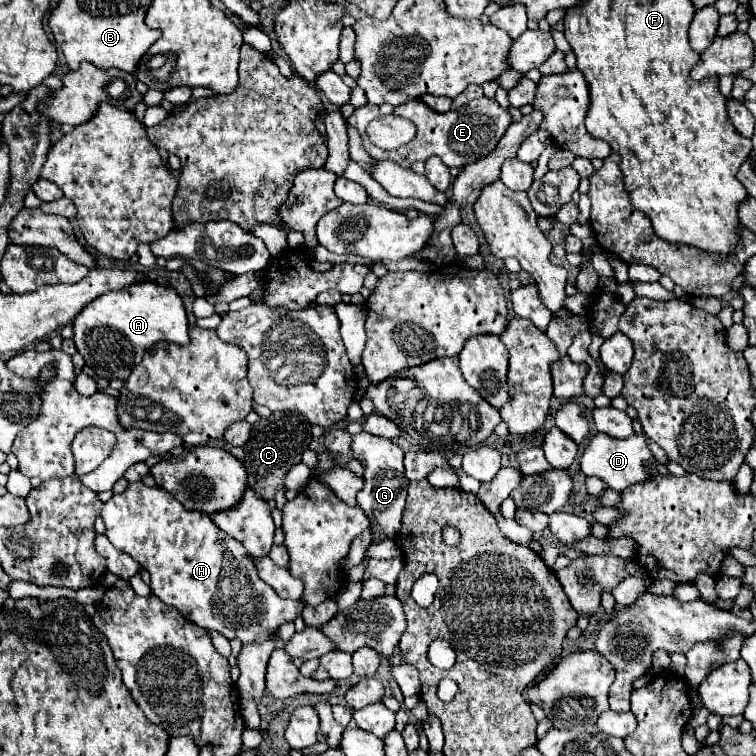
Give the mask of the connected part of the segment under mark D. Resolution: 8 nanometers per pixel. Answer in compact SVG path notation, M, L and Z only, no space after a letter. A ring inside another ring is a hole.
M597 433L585 447L585 453L581 457L581 471L587 477L597 477L597 479L605 481L607 487L613 491L623 491L639 481L647 481L653 475L657 475L655 459L653 459L651 451L647 449L643 433L641 435L633 433L631 437L625 437L625 439L613 439L609 435Z

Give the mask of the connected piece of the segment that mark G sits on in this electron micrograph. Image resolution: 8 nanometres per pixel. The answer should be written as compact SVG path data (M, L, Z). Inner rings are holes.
M359 433L353 435L353 445L351 445L353 457L365 467L365 485L363 489L357 493L357 503L359 507L365 511L365 515L369 519L375 519L377 525L389 535L395 537L397 535L397 527L399 527L399 519L405 507L405 497L407 497L407 485L409 481L405 479L405 471L403 471L403 449L393 443L391 439L383 439L383 437L375 437L369 433Z

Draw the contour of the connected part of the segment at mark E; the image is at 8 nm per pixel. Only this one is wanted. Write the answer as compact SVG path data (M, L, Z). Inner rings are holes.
M487 97L475 99L469 105L463 105L461 109L447 111L447 113L437 113L431 107L423 105L423 101L409 101L407 105L399 105L399 107L393 107L393 105L377 107L377 105L367 103L365 107L359 107L353 111L353 115L347 119L347 125L359 129L362 145L373 157L389 157L389 159L397 161L401 167L409 169L415 161L427 161L433 155L437 155L449 167L465 167L469 163L475 163L475 161L487 157L495 149L495 145L499 143L499 139L511 125L511 115L509 115L509 111L501 109L495 99L487 99ZM383 115L405 115L417 127L415 139L411 143L407 143L405 147L399 147L393 151L384 151L371 145L371 141L367 137L367 123L373 121L375 117L383 117Z

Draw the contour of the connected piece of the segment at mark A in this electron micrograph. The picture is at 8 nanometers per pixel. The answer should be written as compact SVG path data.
M143 281L141 285L129 285L121 291L111 291L99 295L91 301L79 317L75 317L73 341L77 351L83 355L85 365L89 365L97 377L127 379L131 369L143 359L145 349L159 341L171 341L179 345L189 343L187 335L187 313L181 297L171 285L157 285L153 281Z

